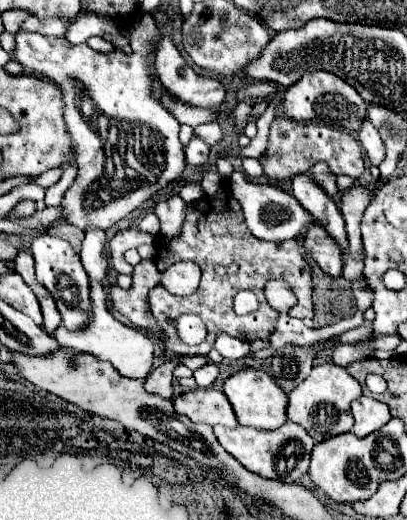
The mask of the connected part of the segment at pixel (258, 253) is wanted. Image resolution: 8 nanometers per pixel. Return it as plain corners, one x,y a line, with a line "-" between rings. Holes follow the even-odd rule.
219,187
215,197
203,197
199,201
193,201
187,205
185,221
181,227
181,233
175,237
157,237
155,239
155,265
163,271
167,265
173,265
177,261
189,259
197,263
203,271
199,289
189,297
175,297
165,287
157,285
149,291
149,305
151,313
155,315
157,323
169,337
165,347
181,353
181,355
207,355
209,349
215,343
215,337
219,333
227,333
231,337
237,337
241,341
253,341
253,339
267,339
275,331
275,317
279,315
265,299
265,283
271,279
281,279
289,283
291,291
297,297
297,305
289,309
291,317
297,319
313,319
313,281
311,281
311,269
309,263
303,257
303,241
301,239
289,239
283,243
269,243
253,237
243,221
243,209
239,201
235,201
231,189
223,193
223,187
-
249,289
259,299
259,309
255,313
239,317
233,311
233,297
237,291
-
195,313
203,319
207,325
207,339
203,341
203,347
189,347
185,345
179,335
175,321
185,315

